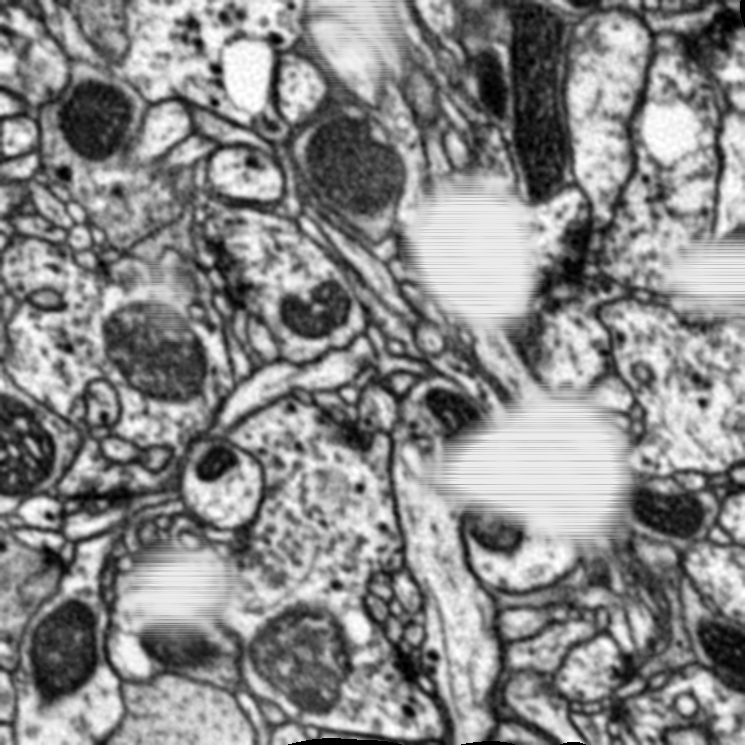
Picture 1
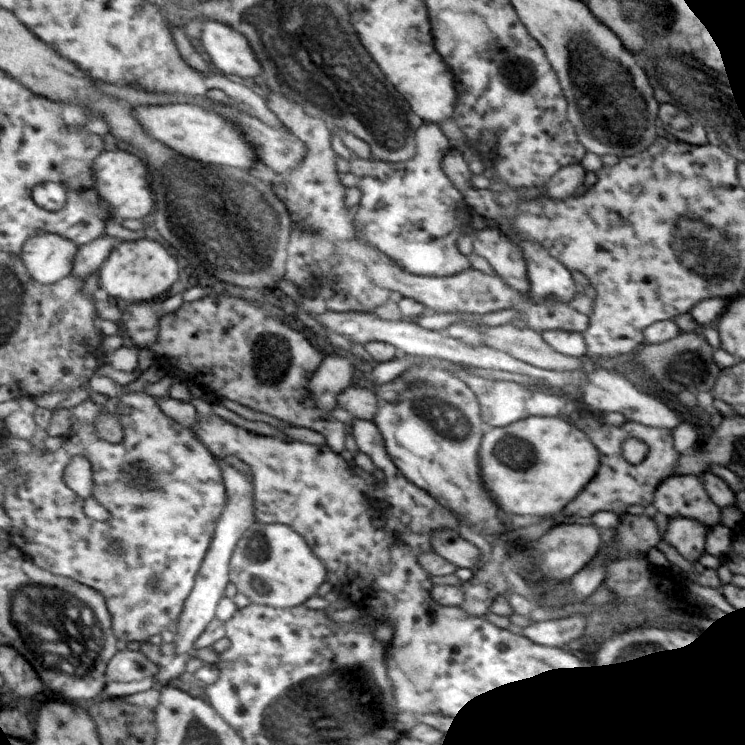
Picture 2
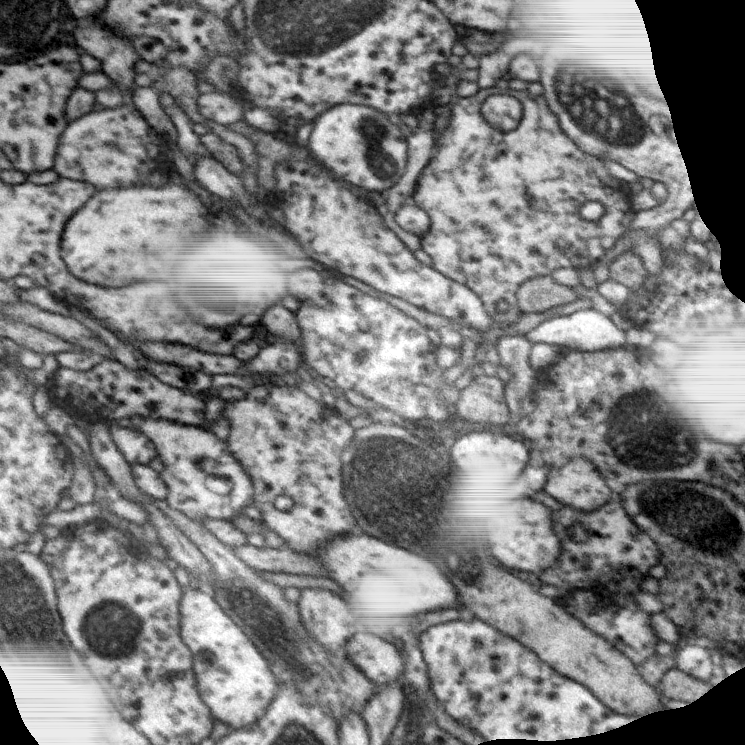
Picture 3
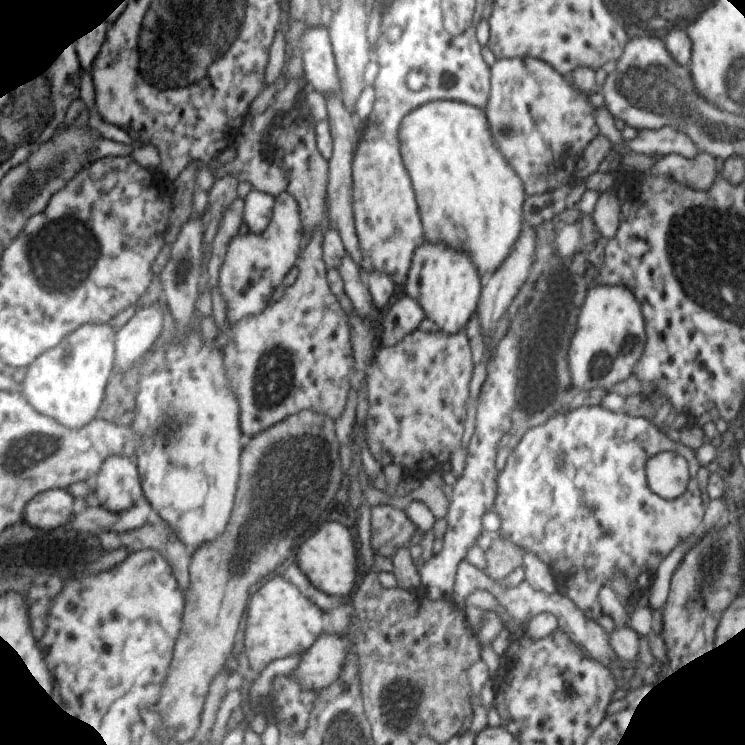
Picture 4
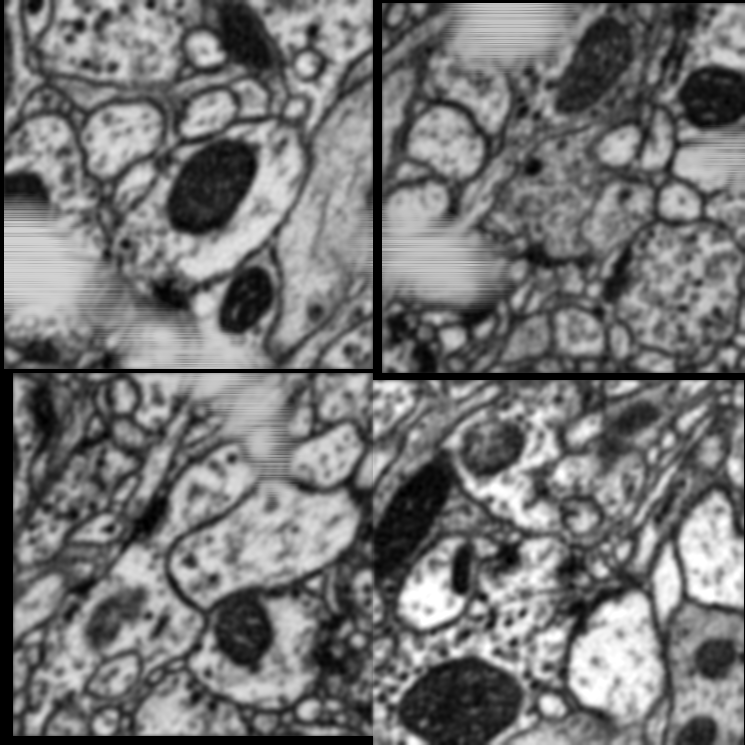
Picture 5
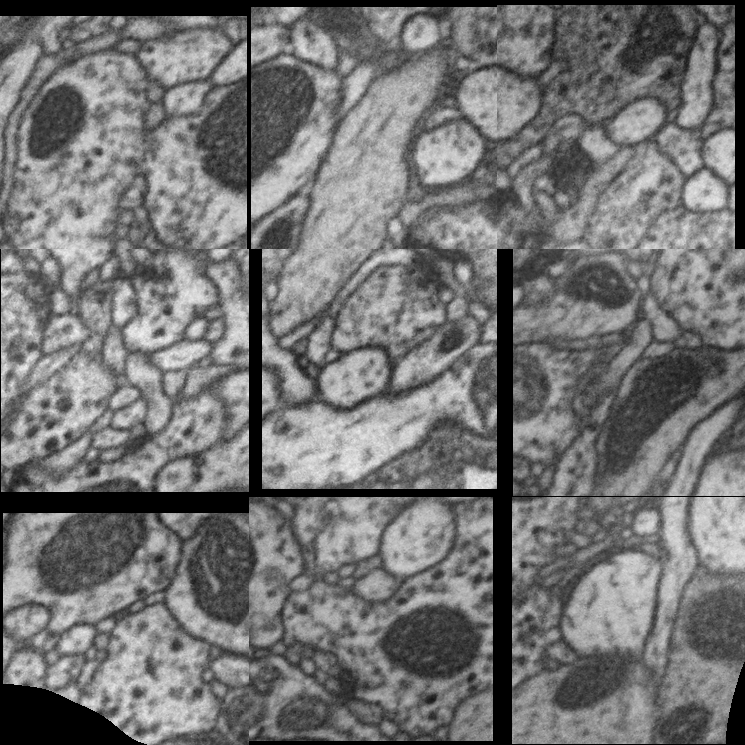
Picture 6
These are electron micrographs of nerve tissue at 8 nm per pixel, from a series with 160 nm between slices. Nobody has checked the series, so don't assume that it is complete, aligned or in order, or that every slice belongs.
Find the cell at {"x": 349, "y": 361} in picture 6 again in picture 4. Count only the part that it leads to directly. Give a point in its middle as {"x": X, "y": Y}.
{"x": 444, "y": 280}

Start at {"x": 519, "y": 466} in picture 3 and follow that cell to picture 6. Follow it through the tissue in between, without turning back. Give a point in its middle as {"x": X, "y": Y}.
{"x": 449, "y": 154}

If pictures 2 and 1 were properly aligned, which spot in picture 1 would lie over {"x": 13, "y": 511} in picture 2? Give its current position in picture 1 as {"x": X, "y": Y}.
{"x": 27, "y": 317}

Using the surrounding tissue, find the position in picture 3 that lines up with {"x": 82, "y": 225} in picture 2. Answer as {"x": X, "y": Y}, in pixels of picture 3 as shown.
{"x": 546, "y": 500}

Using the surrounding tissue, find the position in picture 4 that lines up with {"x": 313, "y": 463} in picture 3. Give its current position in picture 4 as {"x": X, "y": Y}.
{"x": 288, "y": 391}

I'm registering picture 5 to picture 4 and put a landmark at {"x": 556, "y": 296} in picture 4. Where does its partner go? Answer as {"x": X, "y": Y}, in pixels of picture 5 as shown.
{"x": 381, "y": 563}

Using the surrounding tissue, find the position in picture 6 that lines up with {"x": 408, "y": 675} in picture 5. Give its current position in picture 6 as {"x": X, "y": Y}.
{"x": 389, "y": 608}

